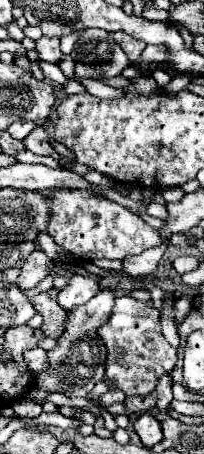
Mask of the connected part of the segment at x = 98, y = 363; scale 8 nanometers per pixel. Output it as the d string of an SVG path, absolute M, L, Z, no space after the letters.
M100 291L96 297L92 297L88 303L74 307L68 315L66 331L58 339L58 349L48 351L48 361L52 363L54 371L46 375L36 375L34 387L44 387L48 391L62 391L68 395L86 397L96 381L104 377L104 361L106 361L106 347L100 341L96 329L110 317L112 311L112 291Z

